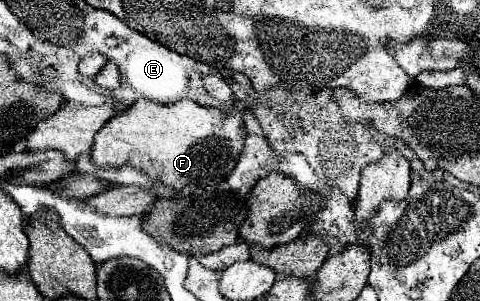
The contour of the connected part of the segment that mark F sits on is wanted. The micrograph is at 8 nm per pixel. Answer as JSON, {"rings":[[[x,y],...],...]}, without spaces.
{"rings":[[[140,99],[124,113],[114,115],[100,129],[98,137],[94,137],[92,159],[96,165],[106,165],[106,167],[132,165],[142,173],[150,175],[154,181],[172,185],[174,189],[196,187],[202,191],[212,191],[222,183],[222,177],[228,177],[236,167],[236,161],[244,149],[244,141],[246,141],[244,115],[236,109],[224,111],[218,107],[202,107],[190,99],[182,99],[170,105]]]}

